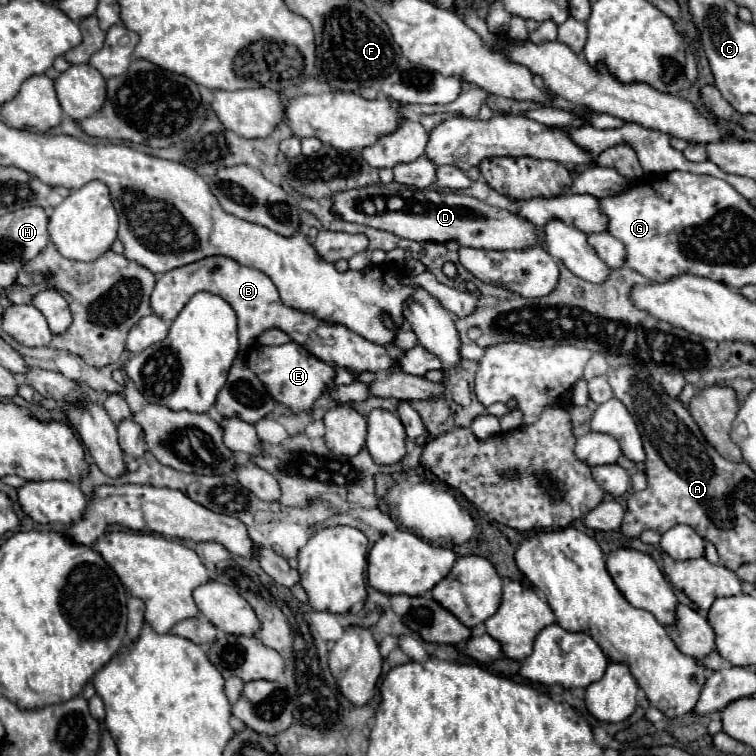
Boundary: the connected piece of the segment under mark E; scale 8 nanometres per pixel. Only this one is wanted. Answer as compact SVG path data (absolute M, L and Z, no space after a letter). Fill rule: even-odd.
M286 342L270 348L256 348L254 356L250 352L248 358L250 358L248 366L256 372L256 376L266 386L266 390L270 390L270 396L278 404L290 408L294 414L310 412L314 408L314 402L328 390L328 386L336 378L336 370L330 364L304 352L304 348L298 346L296 342Z

